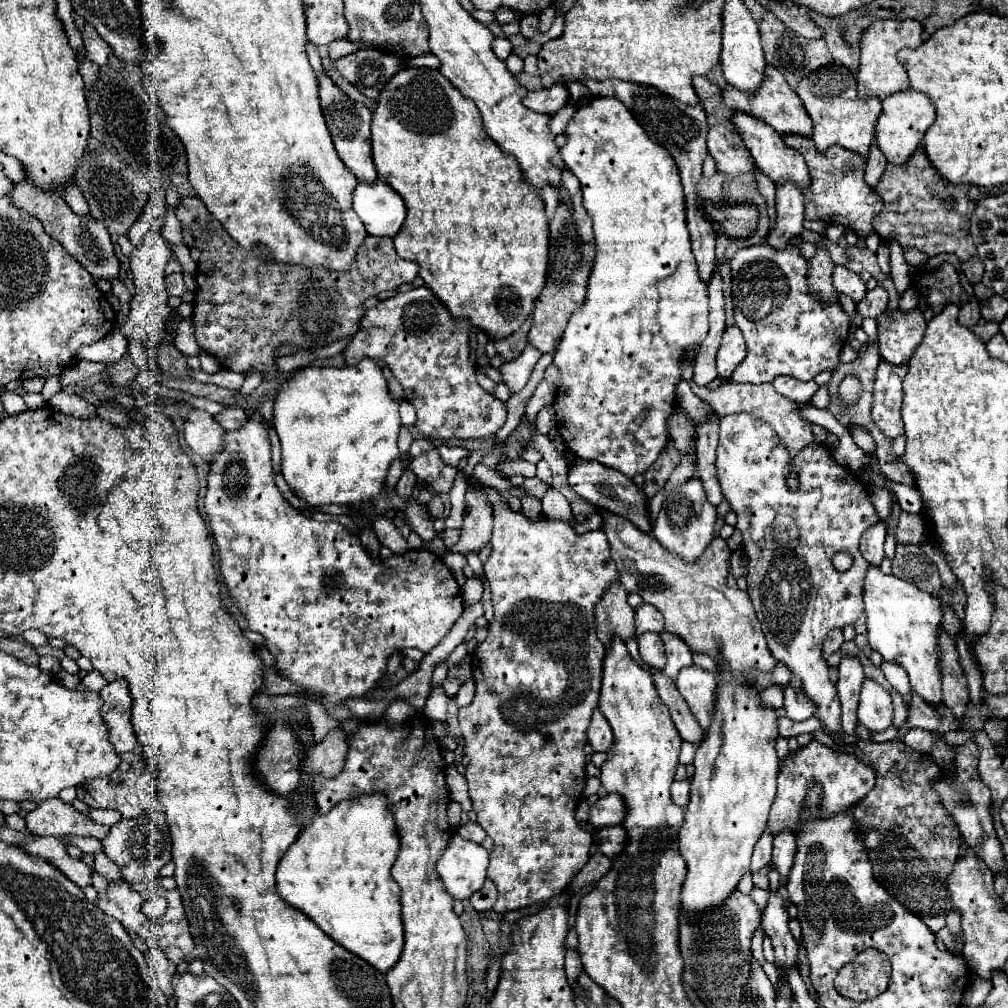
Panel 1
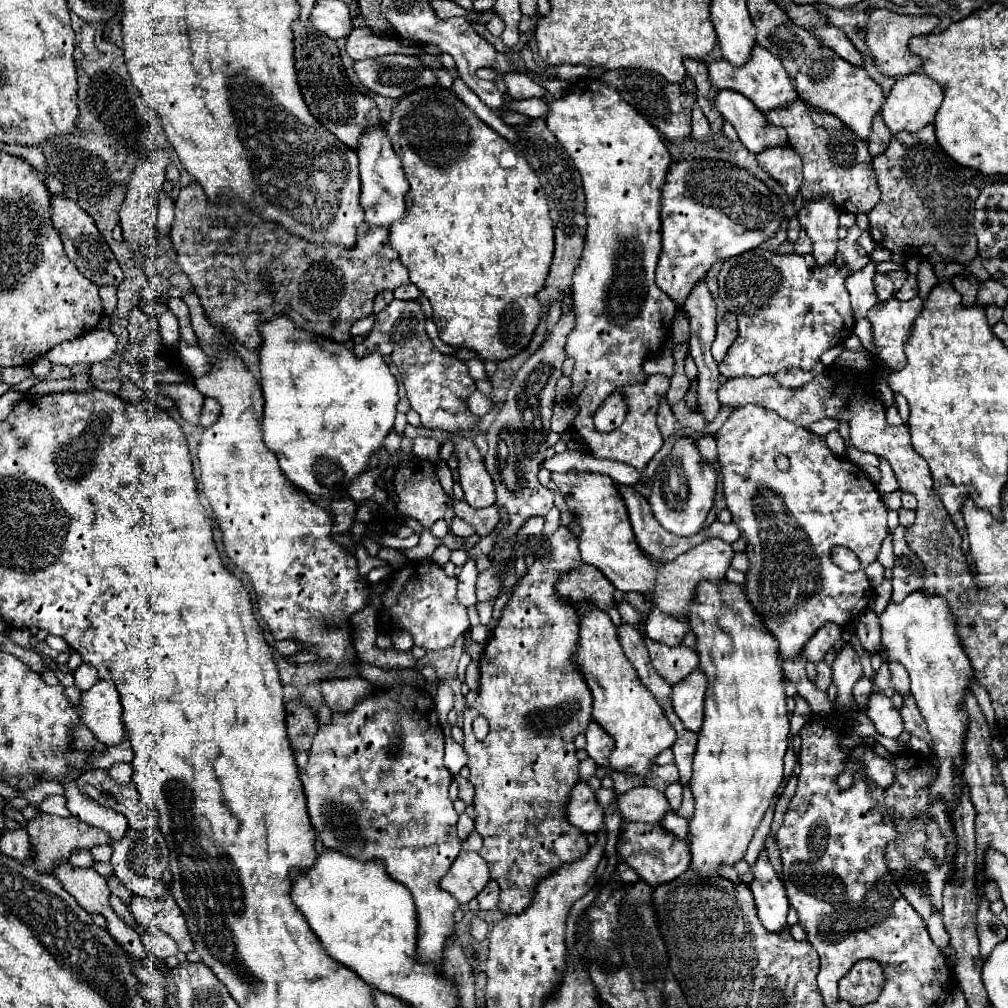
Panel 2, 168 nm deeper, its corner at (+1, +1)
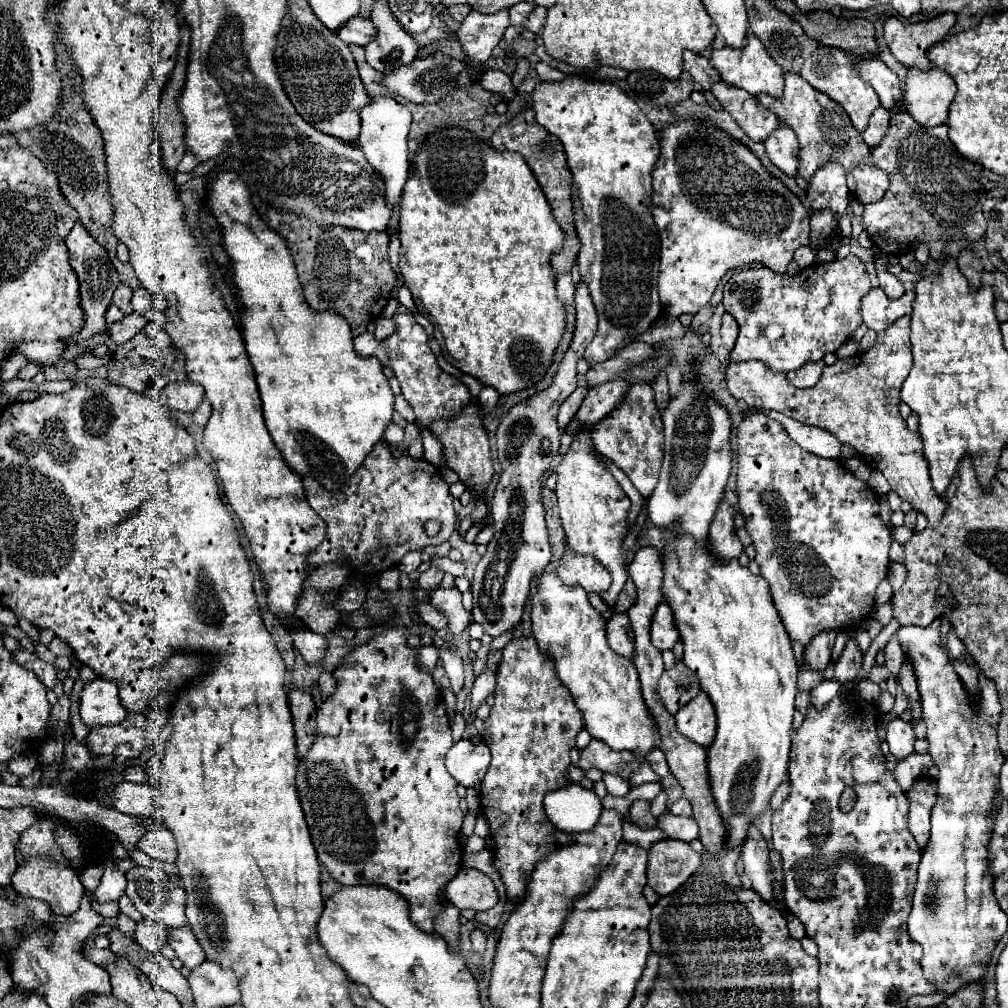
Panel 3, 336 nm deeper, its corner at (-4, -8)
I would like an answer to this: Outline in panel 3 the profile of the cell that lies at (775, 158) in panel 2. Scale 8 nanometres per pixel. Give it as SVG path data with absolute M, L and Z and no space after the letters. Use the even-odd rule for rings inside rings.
M780 125L780 129L776 133L772 133L766 141L766 155L768 159L780 169L784 171L788 177L796 177L798 175L798 139L794 135L794 131L788 125Z

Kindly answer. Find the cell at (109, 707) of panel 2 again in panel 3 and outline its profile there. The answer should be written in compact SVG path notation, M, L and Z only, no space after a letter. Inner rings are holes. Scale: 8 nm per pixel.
M102 677L84 685L80 693L80 717L88 729L122 723L126 711L118 697L118 687Z

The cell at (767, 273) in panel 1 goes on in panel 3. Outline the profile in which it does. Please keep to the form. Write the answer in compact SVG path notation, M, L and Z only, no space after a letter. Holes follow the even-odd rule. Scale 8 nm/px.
M848 255L846 259L828 261L828 263L814 263L806 269L802 269L796 275L774 275L774 271L768 271L768 267L758 269L742 269L734 273L728 283L724 285L724 309L730 313L740 327L738 341L728 357L728 363L722 365L722 373L728 371L730 363L746 363L746 361L762 361L770 371L776 373L788 373L798 371L808 361L822 361L826 353L836 353L838 347L844 345L844 341L852 339L854 331L862 323L860 315L860 299L870 291L868 273L864 269L864 263L856 255Z

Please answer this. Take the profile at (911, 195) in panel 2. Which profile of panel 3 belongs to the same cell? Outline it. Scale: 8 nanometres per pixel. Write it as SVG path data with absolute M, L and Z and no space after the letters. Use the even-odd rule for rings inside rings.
M898 113L890 119L888 135L882 139L878 147L872 149L874 165L888 173L890 187L886 195L872 205L864 207L864 229L872 237L872 243L884 253L884 255L904 255L908 251L914 251L920 243L926 243L930 247L930 255L934 261L940 259L944 253L944 245L950 241L978 241L986 231L986 219L982 215L982 205L986 199L986 191L980 183L980 171L974 167L974 163L966 161L948 139L948 127L938 125L932 129L920 127L910 115Z

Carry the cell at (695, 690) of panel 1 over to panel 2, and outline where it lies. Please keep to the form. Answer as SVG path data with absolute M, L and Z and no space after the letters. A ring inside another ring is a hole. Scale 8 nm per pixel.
M699 670L691 674L687 682L679 682L679 686L673 686L673 692L671 692L673 710L681 718L685 730L691 730L691 732L701 730L705 686L707 686L707 680Z

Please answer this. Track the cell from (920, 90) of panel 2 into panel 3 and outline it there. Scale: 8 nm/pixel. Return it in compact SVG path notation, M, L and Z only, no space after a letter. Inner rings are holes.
M910 69L904 87L902 109L922 127L936 127L946 123L948 107L956 95L956 85L950 75L940 69L920 71Z

